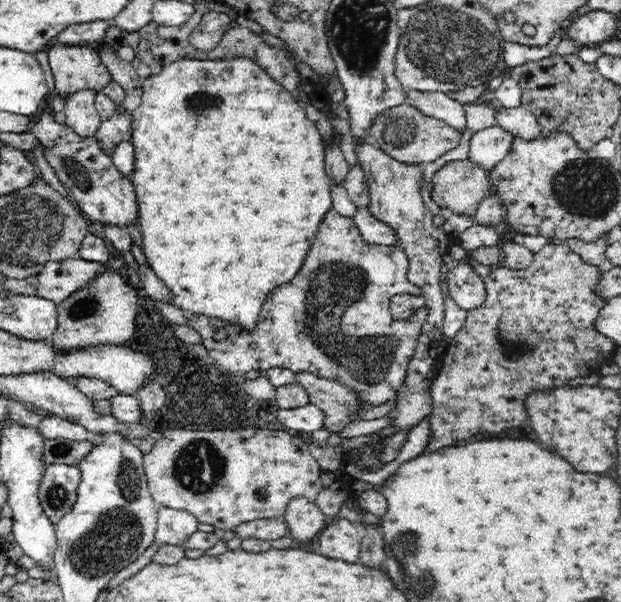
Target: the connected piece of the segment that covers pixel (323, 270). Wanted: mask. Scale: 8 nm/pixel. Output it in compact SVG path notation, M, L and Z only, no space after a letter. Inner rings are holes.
M334 208L329 210L325 220L318 228L319 234L313 240L305 264L299 274L269 292L252 330L245 329L240 323L228 322L215 315L191 313L187 315L191 325L201 335L201 343L207 355L214 360L215 366L227 370L237 377L251 370L287 368L293 372L311 373L315 377L337 381L346 386L357 398L373 406L385 404L396 397L408 374L408 364L415 352L422 326L427 322L429 309L423 306L413 312L411 318L399 320L390 313L390 300L396 294L423 296L420 286L413 284L407 276L409 259L403 249L396 244L387 247L364 242L352 217L339 214ZM225 328L227 338L222 342L213 337L215 330Z

